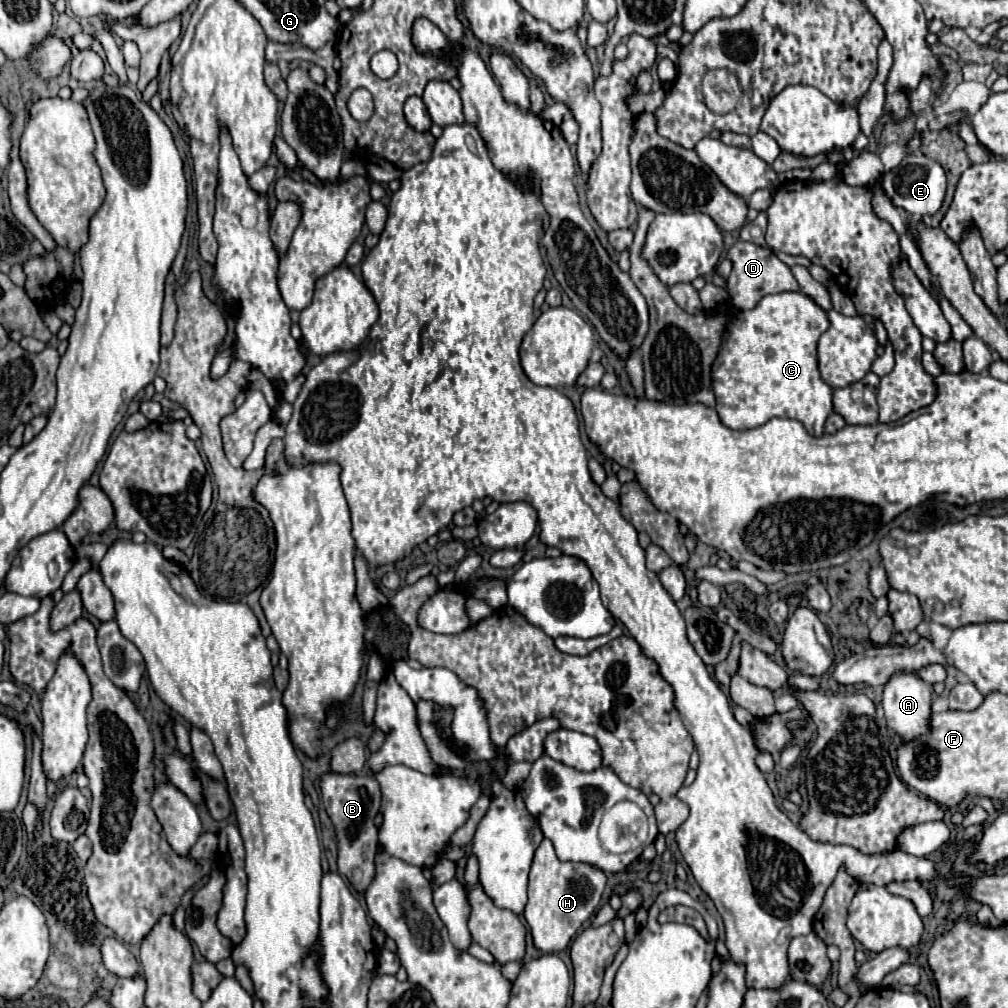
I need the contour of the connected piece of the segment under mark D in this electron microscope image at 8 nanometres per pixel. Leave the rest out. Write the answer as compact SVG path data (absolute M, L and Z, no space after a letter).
M739 240L727 250L727 258L733 264L733 270L731 270L729 280L727 280L727 292L729 292L731 302L739 310L755 308L755 304L757 304L757 300L761 300L761 296L799 290L799 284L797 284L795 276L791 274L791 268L787 264L783 264L769 248L761 248L753 242Z

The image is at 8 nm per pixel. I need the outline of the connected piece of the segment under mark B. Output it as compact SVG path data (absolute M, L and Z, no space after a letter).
M325 774L321 778L321 798L335 828L335 840L339 846L339 874L345 876L359 894L363 894L375 878L375 854L379 840L373 816L381 806L379 784L371 774Z

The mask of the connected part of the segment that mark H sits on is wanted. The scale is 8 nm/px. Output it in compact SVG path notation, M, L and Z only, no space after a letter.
M543 838L533 858L529 874L529 902L523 912L533 934L533 944L543 952L565 950L579 926L583 926L591 914L595 914L605 884L607 876L603 870L583 862L561 862L551 840Z

